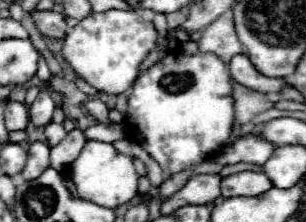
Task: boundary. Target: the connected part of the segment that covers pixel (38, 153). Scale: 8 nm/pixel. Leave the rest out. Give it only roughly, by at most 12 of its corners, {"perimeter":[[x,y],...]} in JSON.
{"perimeter":[[31,143],[25,181],[37,179],[49,167],[49,145]]}

